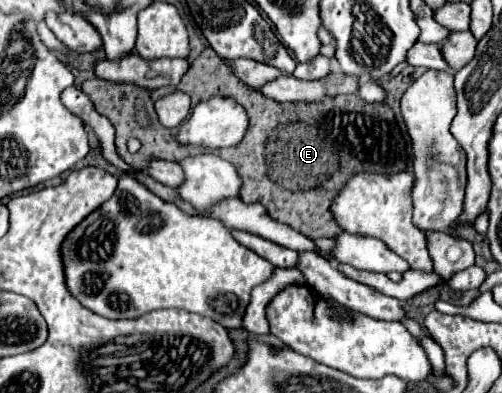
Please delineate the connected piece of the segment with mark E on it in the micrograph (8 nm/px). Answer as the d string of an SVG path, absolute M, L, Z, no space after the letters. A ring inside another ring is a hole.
M205 48L203 54L191 64L177 90L189 94L191 108L217 94L231 96L247 108L249 132L245 142L237 148L215 150L215 154L235 164L241 172L241 200L245 204L263 204L273 220L291 226L311 240L335 238L343 232L333 218L331 204L351 176L359 172L397 174L407 170L407 144L389 104L369 104L357 94L335 96L311 104L281 104L261 96L259 90L241 82L233 74L231 66L225 64L213 48ZM267 140L269 168L265 166Z

